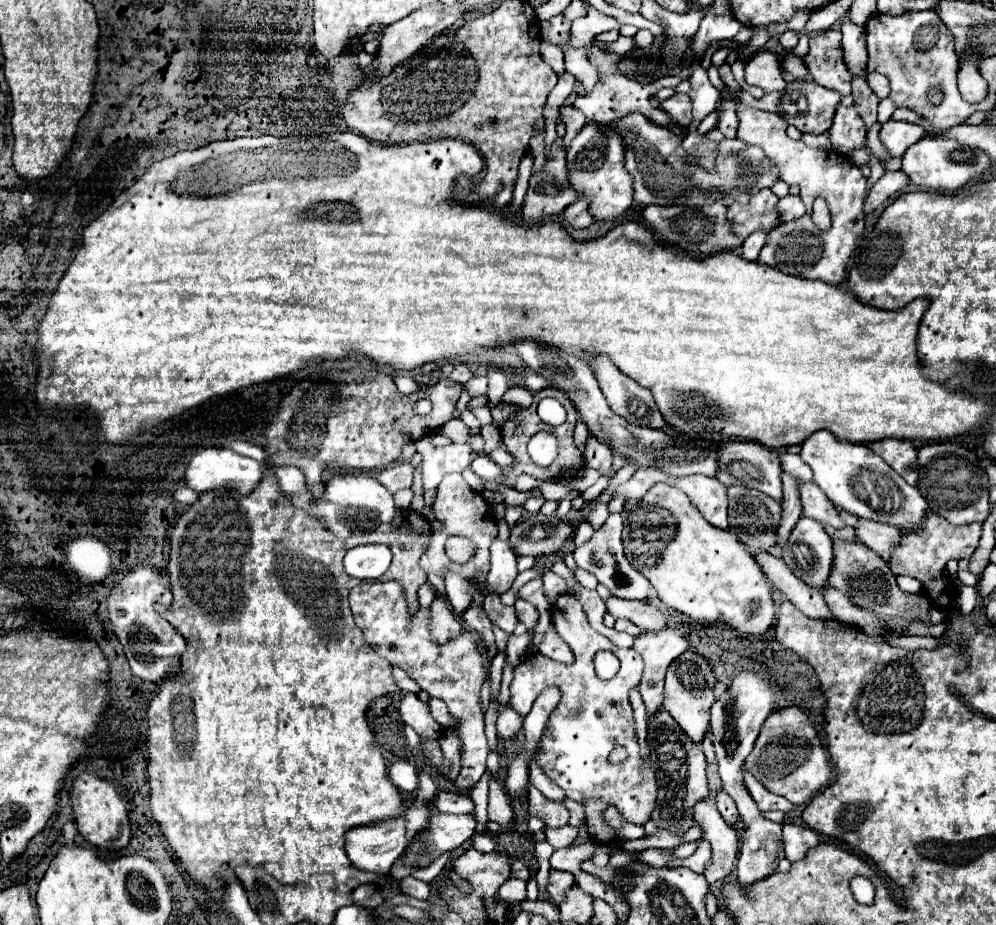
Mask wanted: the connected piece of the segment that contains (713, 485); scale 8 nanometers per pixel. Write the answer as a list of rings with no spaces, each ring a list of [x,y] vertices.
[[[692,475],[674,479],[674,485],[692,499],[692,505],[706,517],[710,525],[718,529],[728,529],[726,487],[718,479]]]

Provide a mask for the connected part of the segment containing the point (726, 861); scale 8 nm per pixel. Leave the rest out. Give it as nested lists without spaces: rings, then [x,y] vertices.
[[[710,801],[696,803],[694,821],[702,827],[704,839],[712,845],[712,859],[706,863],[704,877],[708,885],[728,877],[734,869],[738,855],[738,835],[736,831],[722,819],[718,809]]]

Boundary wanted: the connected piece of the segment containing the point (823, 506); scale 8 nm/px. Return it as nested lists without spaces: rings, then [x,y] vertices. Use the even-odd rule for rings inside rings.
[[[800,483],[800,497],[802,497],[804,517],[816,519],[834,529],[844,527],[844,521],[838,515],[836,507],[828,501],[828,497],[824,497],[824,493],[820,489],[816,489],[814,483]]]

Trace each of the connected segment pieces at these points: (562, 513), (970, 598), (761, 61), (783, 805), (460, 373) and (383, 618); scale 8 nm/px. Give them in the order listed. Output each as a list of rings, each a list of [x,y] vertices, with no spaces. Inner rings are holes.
[[[571,491],[561,502],[558,504],[556,514],[560,518],[565,518],[568,512],[572,509],[572,500],[580,493],[578,491]]]
[[[960,587],[956,604],[963,614],[969,614],[978,605],[978,589],[976,587]]]
[[[760,51],[760,53],[752,55],[744,63],[744,71],[746,71],[746,81],[750,85],[764,89],[766,93],[782,91],[786,87],[786,81],[782,77],[780,59],[772,51]]]
[[[744,769],[744,777],[746,777],[746,779],[744,779],[744,781],[746,781],[746,787],[748,787],[750,795],[754,797],[754,801],[758,803],[758,809],[760,809],[760,811],[772,811],[772,809],[776,809],[776,811],[788,813],[788,811],[794,809],[794,805],[788,803],[784,797],[778,797],[778,795],[766,791],[746,769]]]
[[[458,363],[454,367],[454,371],[450,373],[450,379],[452,381],[458,381],[458,383],[466,383],[466,381],[470,380],[470,377],[472,377],[472,371],[466,365],[462,365],[462,363]]]
[[[376,581],[358,585],[350,591],[350,607],[356,619],[356,625],[364,633],[364,639],[376,653],[390,661],[390,665],[400,667],[414,679],[430,697],[442,699],[450,713],[456,717],[454,731],[462,743],[462,771],[454,781],[458,789],[468,791],[474,787],[486,771],[486,755],[488,743],[484,735],[484,719],[480,707],[480,687],[486,681],[488,659],[478,645],[478,637],[470,631],[462,631],[462,635],[444,645],[436,645],[430,641],[430,609],[419,607],[414,617],[408,615],[404,587],[398,581]]]

